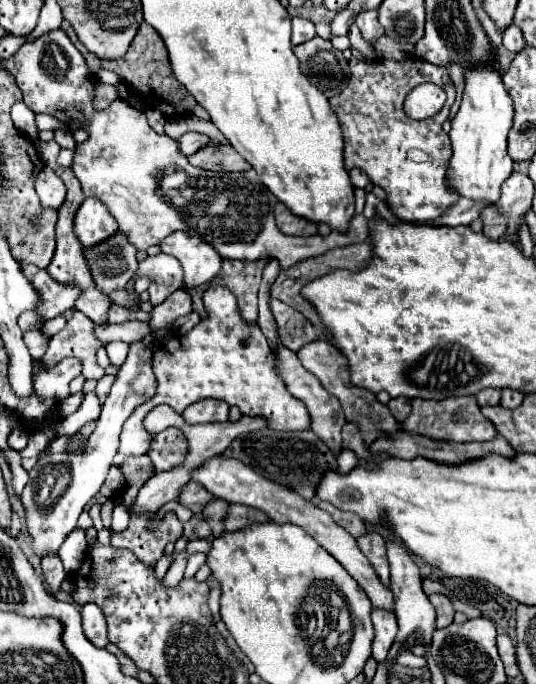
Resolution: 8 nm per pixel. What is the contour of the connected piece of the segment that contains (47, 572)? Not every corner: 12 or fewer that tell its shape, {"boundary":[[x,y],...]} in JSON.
{"boundary":[[56,554],[42,558],[44,580],[52,594],[64,580],[62,560]]}

